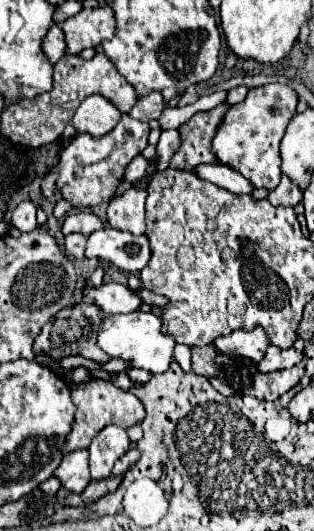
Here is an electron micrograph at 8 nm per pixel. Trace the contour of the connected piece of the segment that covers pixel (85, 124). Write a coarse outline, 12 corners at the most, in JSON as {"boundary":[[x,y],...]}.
{"boundary":[[90,95],[72,125],[78,133],[102,137],[120,121],[104,95]]}

